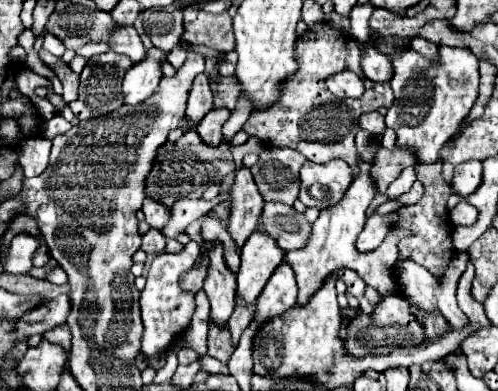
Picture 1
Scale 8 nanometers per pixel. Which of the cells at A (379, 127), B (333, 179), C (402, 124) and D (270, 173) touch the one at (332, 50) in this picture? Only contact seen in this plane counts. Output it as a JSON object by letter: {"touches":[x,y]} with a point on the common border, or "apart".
{"A":{"touches":[364,114]},"B":{"touches":[335,159]},"C":{"touches":[393,94]},"D":{"touches":[292,149]}}

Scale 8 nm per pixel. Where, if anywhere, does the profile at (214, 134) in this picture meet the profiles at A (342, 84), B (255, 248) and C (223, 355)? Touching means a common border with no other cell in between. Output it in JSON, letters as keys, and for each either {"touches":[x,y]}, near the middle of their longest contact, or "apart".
{"A":"apart","B":"apart","C":"apart"}

